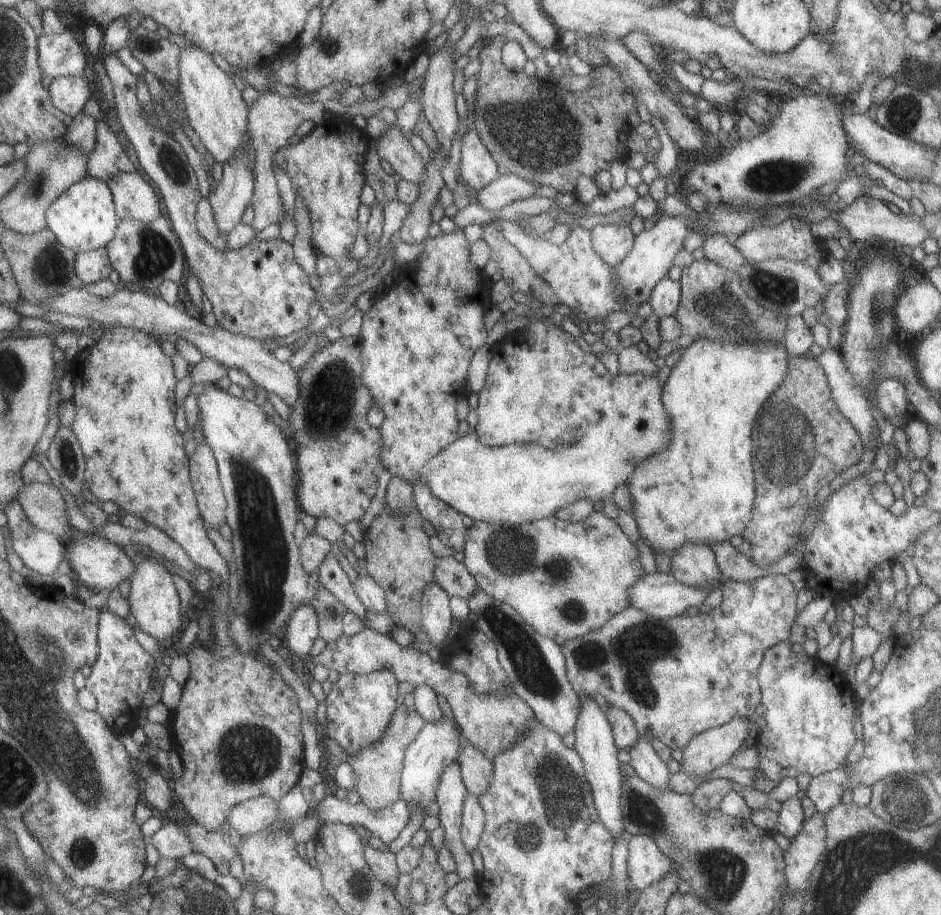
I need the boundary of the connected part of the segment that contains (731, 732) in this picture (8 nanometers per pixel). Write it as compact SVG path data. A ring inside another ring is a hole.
M733 717L724 725L705 729L682 748L680 771L693 777L707 777L737 753L747 736L748 720Z

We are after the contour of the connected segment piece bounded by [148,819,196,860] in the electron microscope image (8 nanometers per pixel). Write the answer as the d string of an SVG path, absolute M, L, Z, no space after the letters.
M177 820L167 821L165 826L149 840L160 852L160 856L180 860L187 854L196 852L194 842L190 839L187 829Z

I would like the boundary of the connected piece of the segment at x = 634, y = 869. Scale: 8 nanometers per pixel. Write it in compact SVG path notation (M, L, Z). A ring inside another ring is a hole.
M633 835L627 843L626 873L630 888L645 889L671 870L671 862L652 838Z

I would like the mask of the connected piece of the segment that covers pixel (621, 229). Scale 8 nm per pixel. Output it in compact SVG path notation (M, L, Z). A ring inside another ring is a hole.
M625 223L595 225L590 229L593 252L609 267L617 265L629 254L634 238Z

